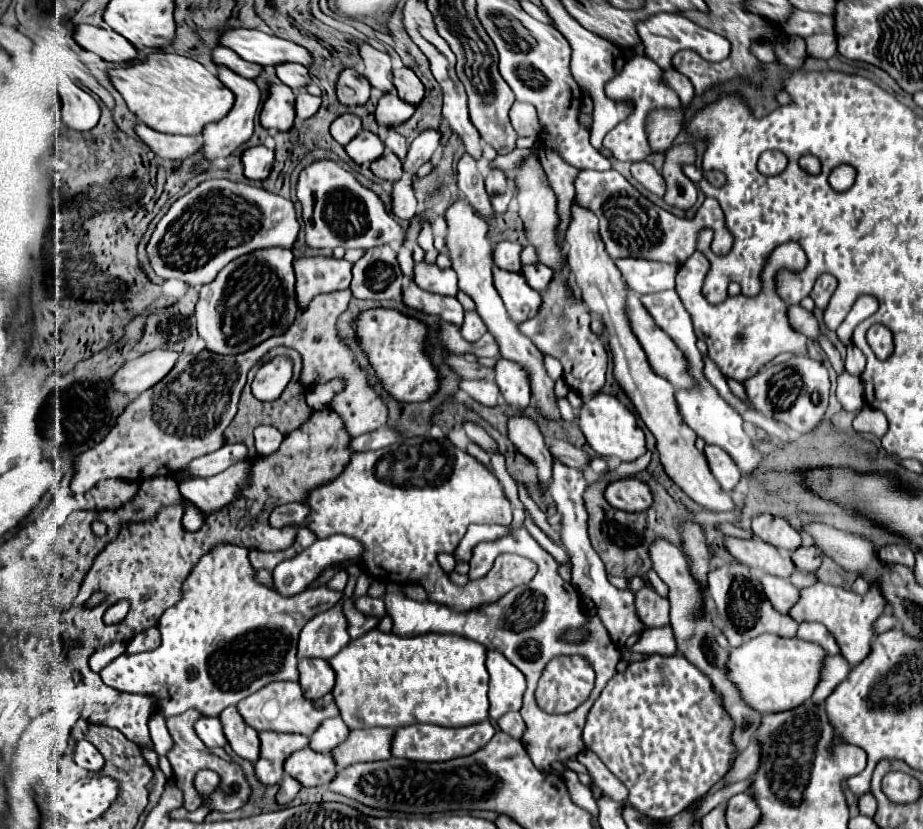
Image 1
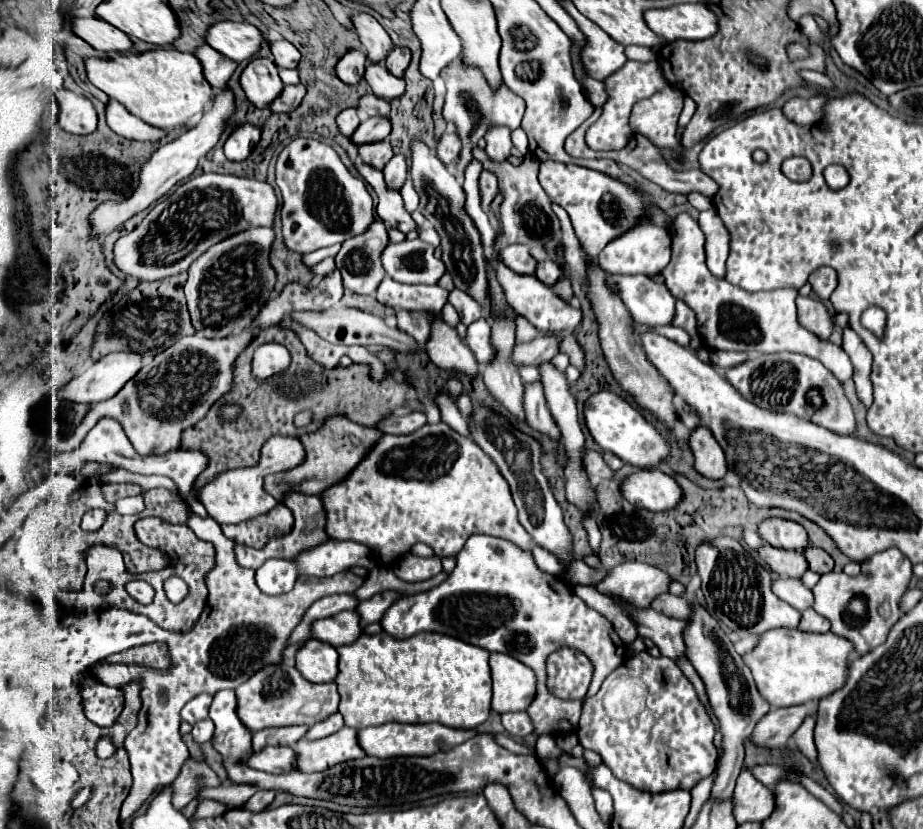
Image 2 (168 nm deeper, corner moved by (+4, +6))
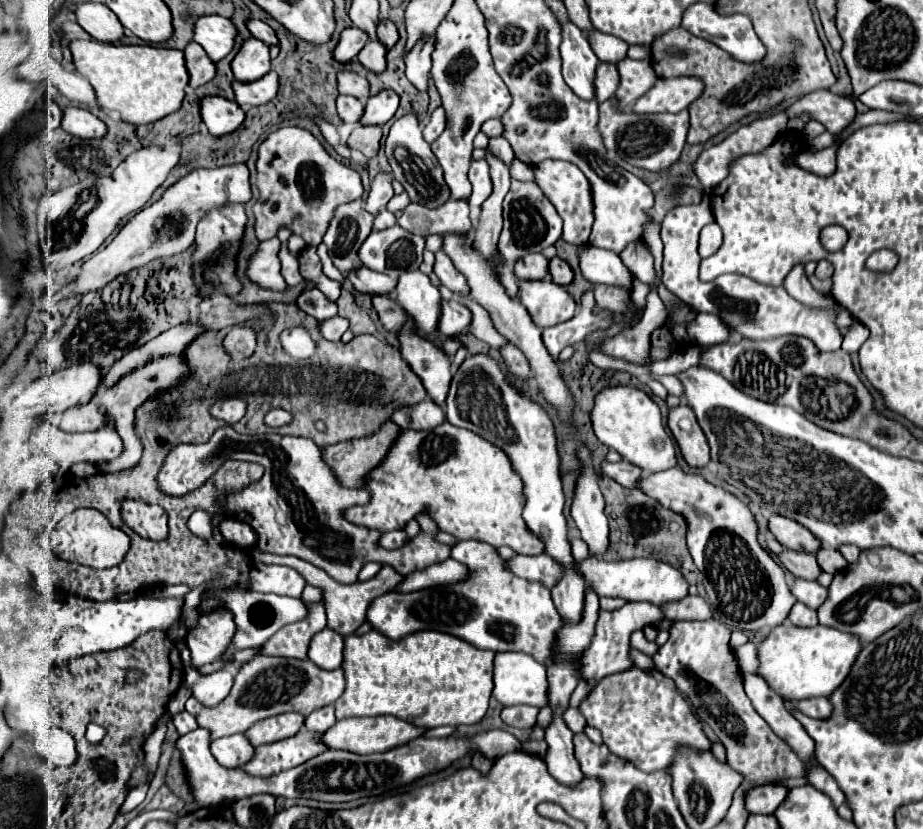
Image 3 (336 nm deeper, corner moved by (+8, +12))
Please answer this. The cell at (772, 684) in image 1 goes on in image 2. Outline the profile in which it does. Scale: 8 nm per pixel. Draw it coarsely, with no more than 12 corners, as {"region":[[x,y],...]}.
{"region":[[774,628],[742,656],[774,708],[846,680],[852,644]]}

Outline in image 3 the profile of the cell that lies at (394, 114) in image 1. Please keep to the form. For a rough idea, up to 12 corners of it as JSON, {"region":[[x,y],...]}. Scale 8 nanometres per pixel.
{"region":[[370,40],[358,54],[366,70],[382,72],[386,46]]}

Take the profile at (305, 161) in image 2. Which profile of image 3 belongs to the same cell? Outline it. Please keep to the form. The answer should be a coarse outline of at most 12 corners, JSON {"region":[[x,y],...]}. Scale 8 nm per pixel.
{"region":[[308,130],[258,146],[258,240],[280,226],[318,246],[364,192]]}

